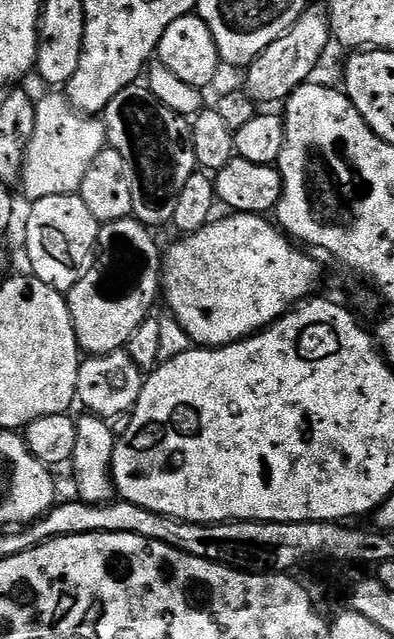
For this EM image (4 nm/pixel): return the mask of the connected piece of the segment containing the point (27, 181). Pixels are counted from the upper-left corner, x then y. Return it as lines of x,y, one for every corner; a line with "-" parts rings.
64,93
39,98
36,101
35,130
22,168
21,187
27,200
32,202
49,196
78,193
90,163
106,147
108,140
105,122
75,111

